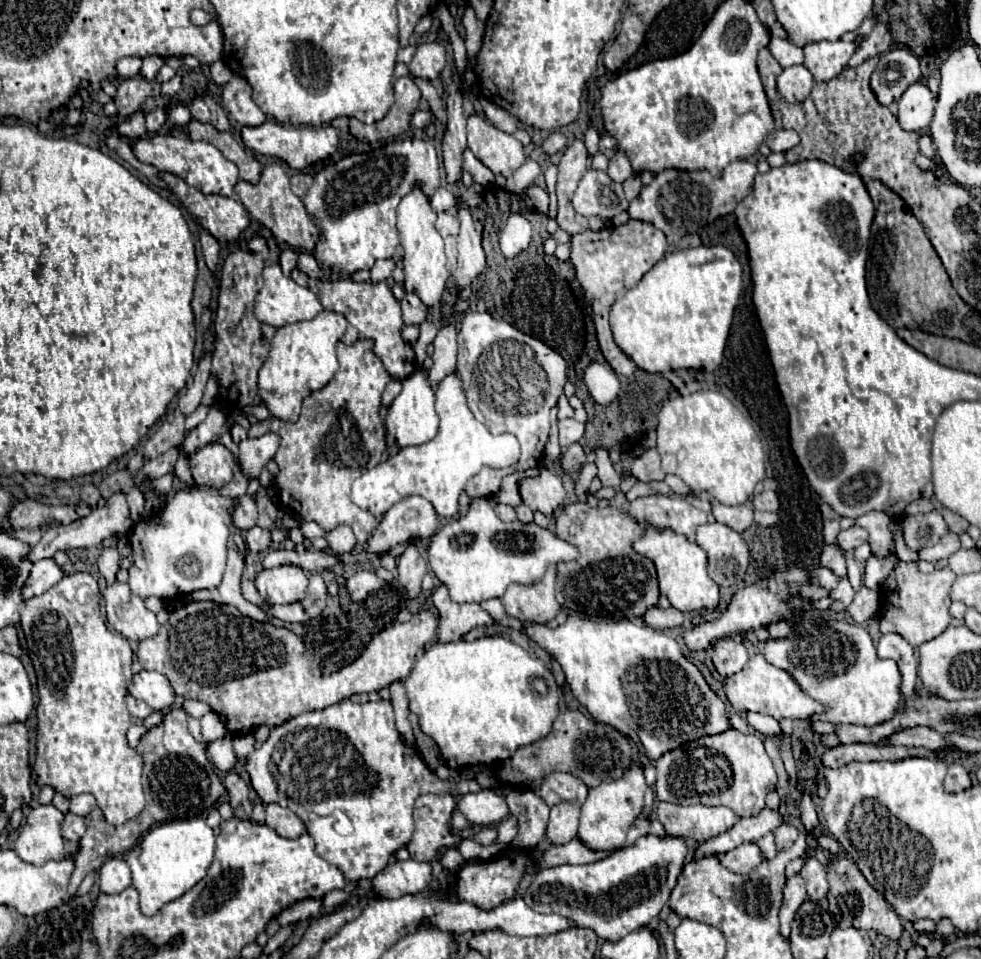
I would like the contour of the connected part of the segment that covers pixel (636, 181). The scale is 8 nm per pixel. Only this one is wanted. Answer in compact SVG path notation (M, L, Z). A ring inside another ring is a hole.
M638 174L630 176L630 178L628 178L626 182L624 182L624 192L626 192L626 198L628 198L628 200L634 200L634 198L638 196L640 188L642 188L642 182L640 182L640 176L638 176Z

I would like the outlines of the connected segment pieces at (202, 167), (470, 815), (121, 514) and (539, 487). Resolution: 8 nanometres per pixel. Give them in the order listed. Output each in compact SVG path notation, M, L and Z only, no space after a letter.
M150 136L144 140L138 140L134 144L134 154L140 162L156 166L160 172L172 172L186 180L186 184L198 188L204 194L222 194L222 196L234 196L234 186L238 184L238 166L230 160L226 160L220 150L208 142L192 142L190 138L176 138L176 136Z
M480 790L466 794L458 802L458 810L468 818L472 826L490 826L502 822L510 812L504 796L494 790Z
M122 492L114 494L112 498L108 498L106 506L96 508L90 516L86 518L78 518L76 522L68 524L68 526L52 526L48 530L44 530L42 540L30 548L30 556L26 556L26 560L30 562L38 562L44 558L52 558L58 550L70 550L70 548L90 548L90 546L98 546L104 538L112 538L116 534L128 534L134 528L134 520L130 518L128 512L128 504L126 504L126 496Z
M542 468L538 476L522 478L518 486L522 502L534 512L542 512L544 516L552 516L566 496L560 476L548 468Z

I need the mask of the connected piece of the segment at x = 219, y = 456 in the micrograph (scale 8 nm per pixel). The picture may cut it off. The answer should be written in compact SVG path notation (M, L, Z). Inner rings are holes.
M218 442L196 450L188 458L190 458L190 470L196 484L210 486L210 488L226 486L238 470L234 454Z

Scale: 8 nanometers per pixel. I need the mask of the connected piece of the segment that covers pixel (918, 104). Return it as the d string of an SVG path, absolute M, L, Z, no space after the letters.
M924 82L908 86L908 90L898 100L898 122L902 130L926 132L934 112L932 92Z

